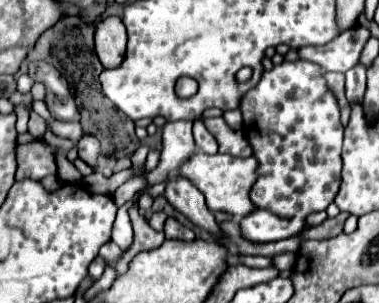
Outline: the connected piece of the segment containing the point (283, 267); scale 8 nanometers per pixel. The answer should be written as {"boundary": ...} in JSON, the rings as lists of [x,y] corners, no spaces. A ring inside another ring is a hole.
{"boundary":[[[277,255],[273,257],[273,267],[279,271],[291,271],[295,267],[295,255]]]}

